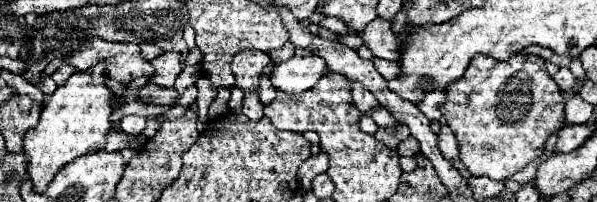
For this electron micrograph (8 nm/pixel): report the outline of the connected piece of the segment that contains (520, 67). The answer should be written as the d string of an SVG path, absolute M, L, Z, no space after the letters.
M478 55L470 61L470 67L458 79L446 87L446 99L440 105L448 127L452 129L460 159L474 177L490 177L494 181L506 181L510 175L522 171L530 161L538 159L546 147L550 135L556 135L564 127L564 97L546 71L546 63L536 55L512 55L508 61L496 61L486 55Z

